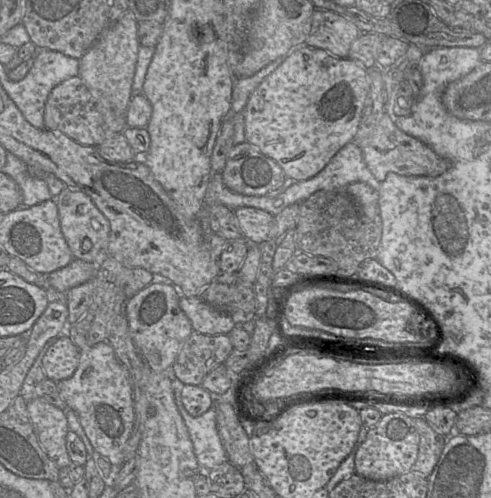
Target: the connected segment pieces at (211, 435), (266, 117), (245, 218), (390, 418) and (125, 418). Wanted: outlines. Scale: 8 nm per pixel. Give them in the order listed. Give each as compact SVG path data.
M174 376L172 389L177 408L188 429L200 470L207 473L214 467L228 461L217 430L215 407L211 407L201 416L191 416L182 403L183 386L184 384Z
M307 45L299 46L284 56L287 57L282 64L268 75L249 96L243 110L245 139L263 155L275 161L282 168L286 177L293 178L296 181L305 181L321 172L344 145L354 140L369 91L368 69L349 58L338 58L325 50Z
M240 207L234 210L243 237L250 244L262 244L269 238L274 224L274 216L270 213L253 208Z
M402 412L384 414L371 428L355 455L355 473L373 481L385 481L412 470L418 456L419 434L415 421Z
M103 341L81 349L76 371L70 378L57 382L57 388L67 407L78 416L94 450L113 467L121 467L124 447L133 427L134 409L128 372L113 347Z

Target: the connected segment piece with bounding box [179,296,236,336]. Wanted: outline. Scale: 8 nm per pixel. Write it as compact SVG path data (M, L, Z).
M180 296L179 307L191 322L194 332L205 335L228 335L236 326L231 317L199 297Z

